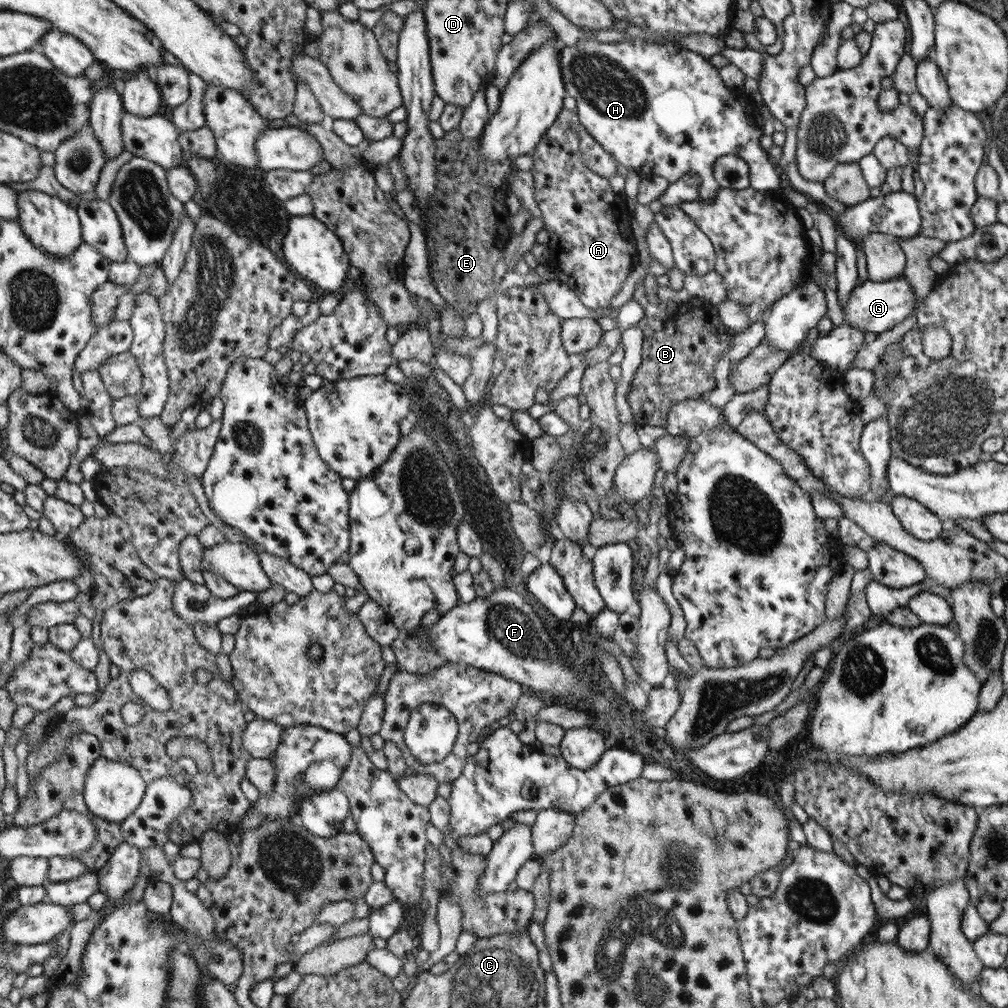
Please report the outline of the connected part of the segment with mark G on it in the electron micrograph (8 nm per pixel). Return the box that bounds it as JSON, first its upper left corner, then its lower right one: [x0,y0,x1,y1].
[845,276,916,337]

